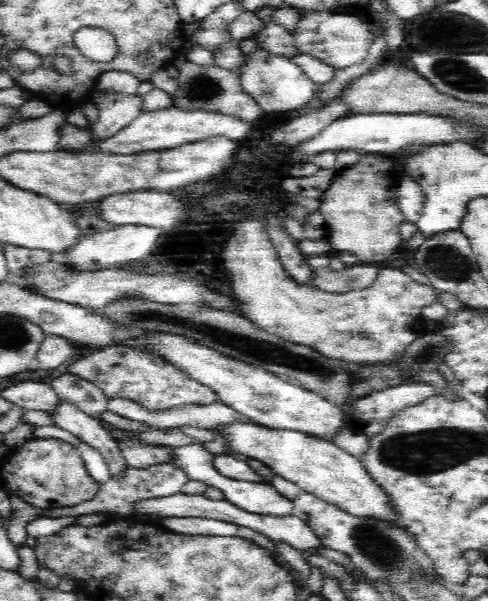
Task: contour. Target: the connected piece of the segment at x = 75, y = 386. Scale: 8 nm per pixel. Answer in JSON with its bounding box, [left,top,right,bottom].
[50,372,108,418]

